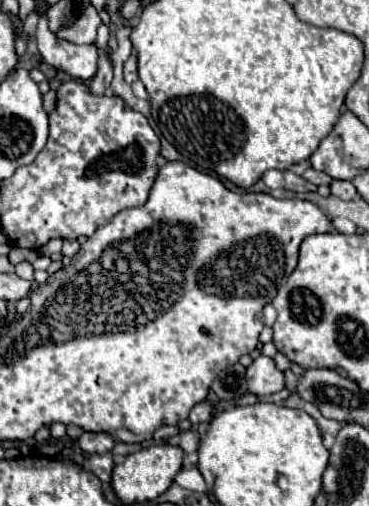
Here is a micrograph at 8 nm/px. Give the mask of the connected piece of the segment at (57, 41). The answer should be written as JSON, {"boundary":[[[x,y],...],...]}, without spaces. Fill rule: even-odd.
{"boundary":[[[47,16],[39,18],[37,24],[37,46],[39,54],[47,64],[53,68],[69,74],[71,78],[89,80],[95,76],[95,62],[97,62],[97,48],[93,44],[79,46],[59,38],[55,32],[49,30]]]}

